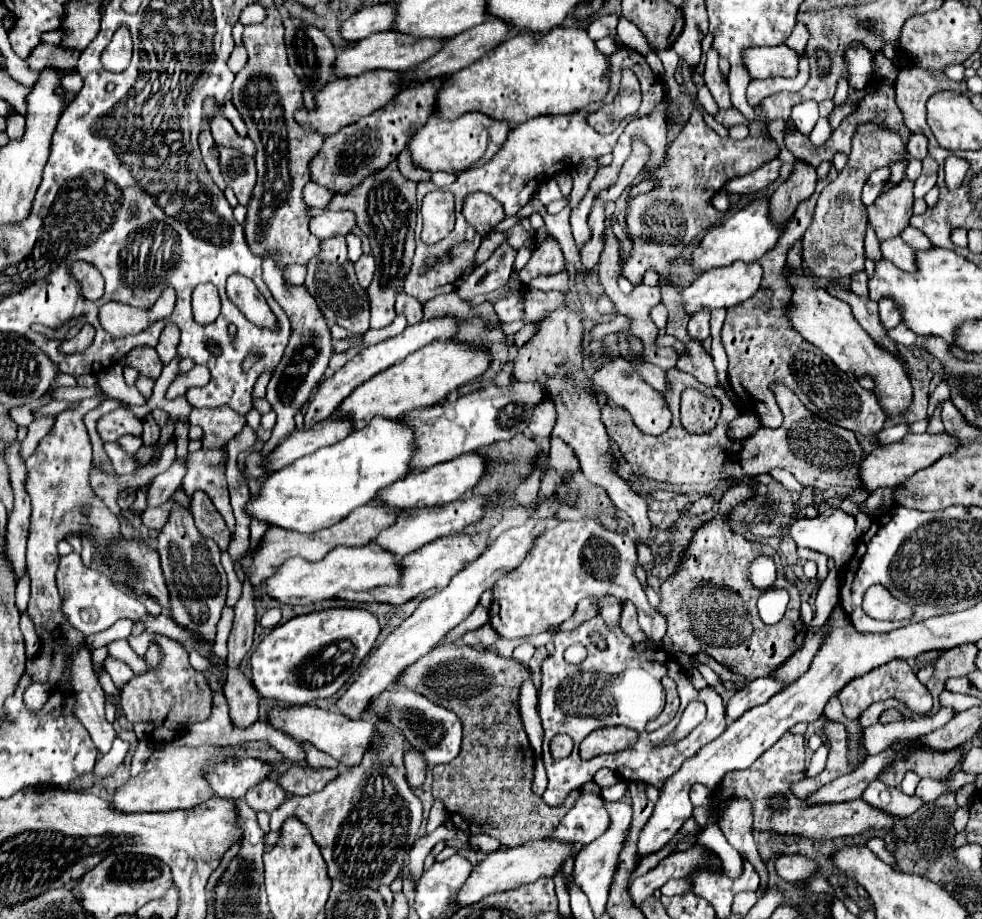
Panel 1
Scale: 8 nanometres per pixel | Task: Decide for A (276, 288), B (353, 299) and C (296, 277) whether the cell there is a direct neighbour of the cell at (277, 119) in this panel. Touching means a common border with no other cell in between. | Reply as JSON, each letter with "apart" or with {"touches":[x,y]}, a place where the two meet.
{"A":{"touches":[278,263]},"B":{"touches":[317,253]},"C":{"touches":[296,264]}}

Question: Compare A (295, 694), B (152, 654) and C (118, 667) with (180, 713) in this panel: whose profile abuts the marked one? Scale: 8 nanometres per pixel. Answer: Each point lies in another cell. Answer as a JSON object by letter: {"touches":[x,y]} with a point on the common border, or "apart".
{"A":"apart","B":{"touches":[161,655]},"C":{"touches":[126,683]}}

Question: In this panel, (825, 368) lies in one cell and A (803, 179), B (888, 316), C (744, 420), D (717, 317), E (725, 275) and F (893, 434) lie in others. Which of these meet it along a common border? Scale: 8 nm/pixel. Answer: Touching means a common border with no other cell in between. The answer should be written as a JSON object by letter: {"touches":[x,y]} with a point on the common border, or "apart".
{"A":{"touches":[805,199]},"B":"apart","C":{"touches":[755,414]},"D":{"touches":[722,324]},"E":{"touches":[756,290]},"F":{"touches":[878,432]}}

